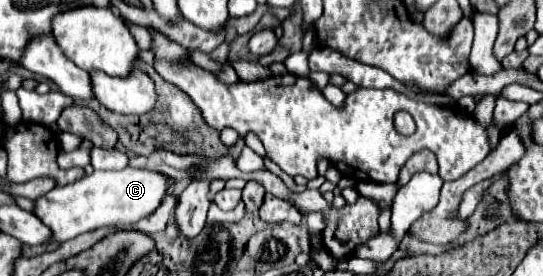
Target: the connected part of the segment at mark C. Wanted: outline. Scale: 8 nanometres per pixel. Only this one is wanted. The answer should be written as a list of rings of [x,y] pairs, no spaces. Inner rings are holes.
[[[126,167],[122,171],[94,171],[92,175],[86,175],[70,185],[56,187],[34,201],[34,215],[52,231],[46,245],[60,245],[76,235],[100,227],[122,227],[148,217],[164,199],[166,189],[168,179],[148,169]]]

